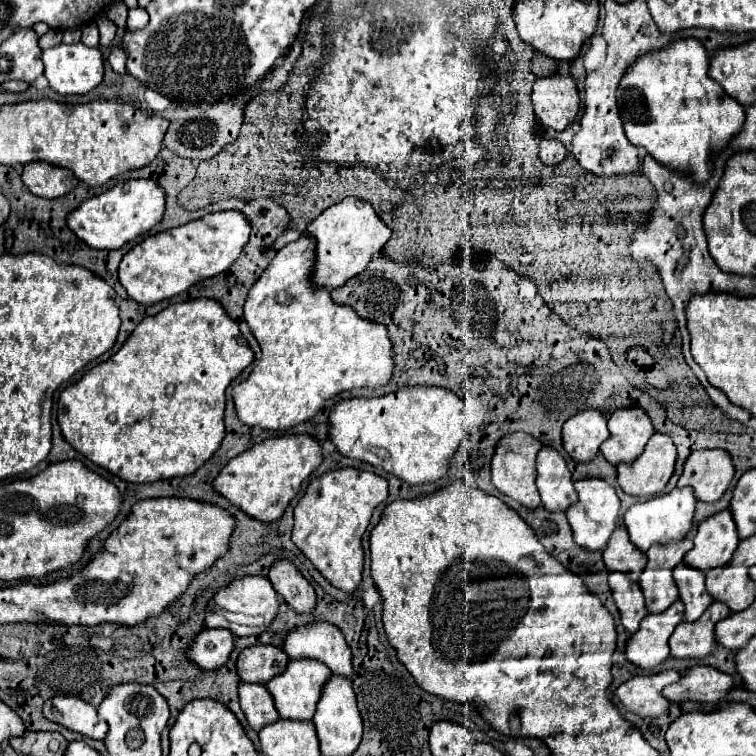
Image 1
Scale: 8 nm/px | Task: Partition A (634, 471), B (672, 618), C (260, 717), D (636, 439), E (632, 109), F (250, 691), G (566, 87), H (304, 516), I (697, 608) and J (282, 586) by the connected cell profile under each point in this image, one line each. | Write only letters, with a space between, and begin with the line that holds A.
A
B
C F
D
E
G
H
I
J

